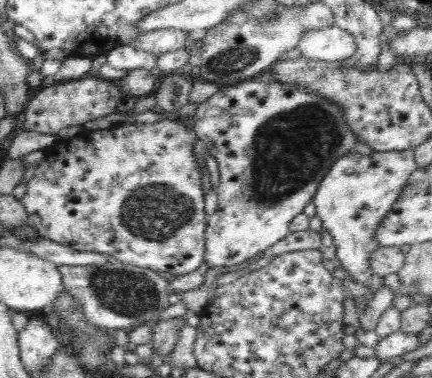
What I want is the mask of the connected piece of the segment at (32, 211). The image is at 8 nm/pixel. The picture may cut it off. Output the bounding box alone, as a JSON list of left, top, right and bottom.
[21,117,207,276]

